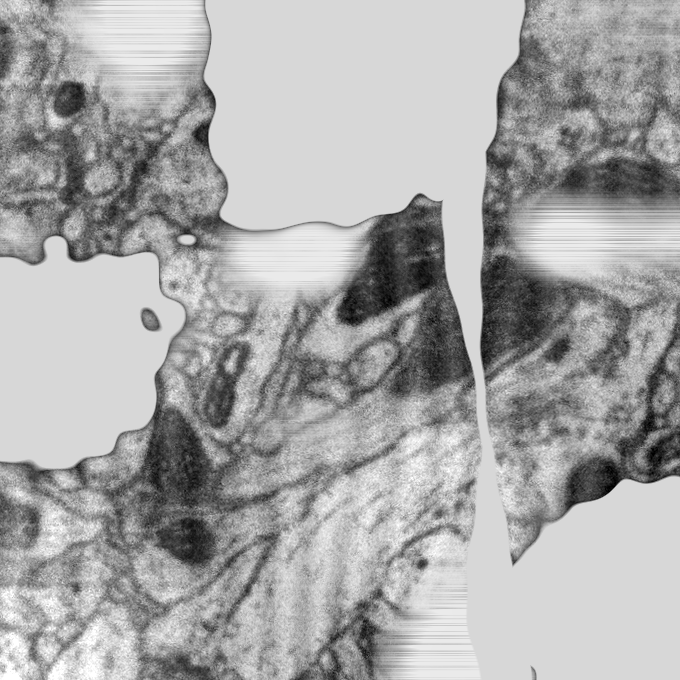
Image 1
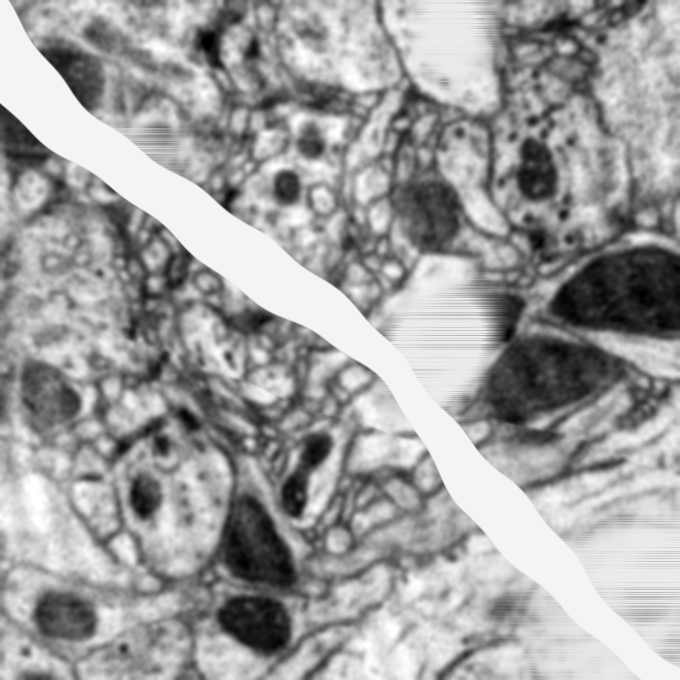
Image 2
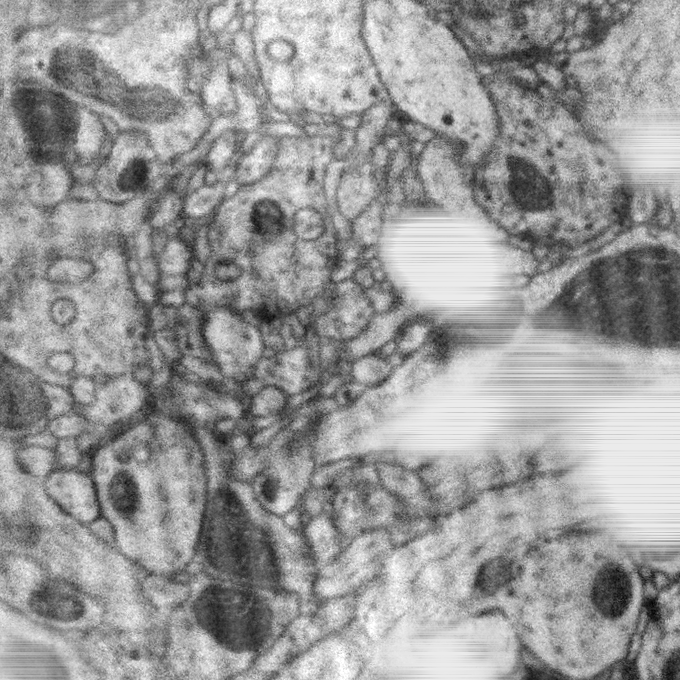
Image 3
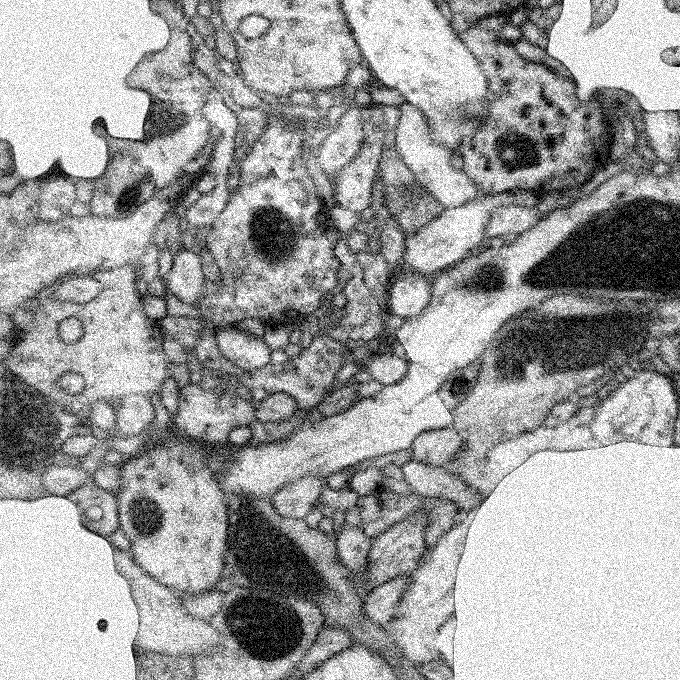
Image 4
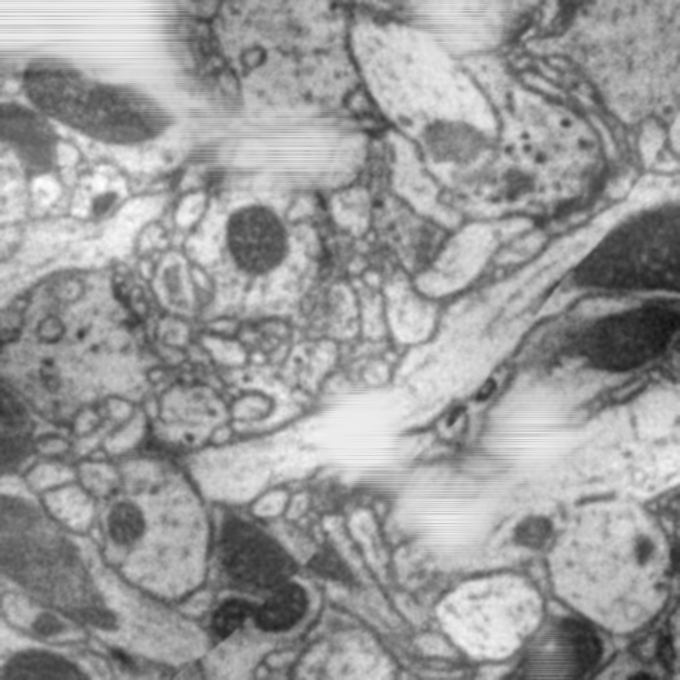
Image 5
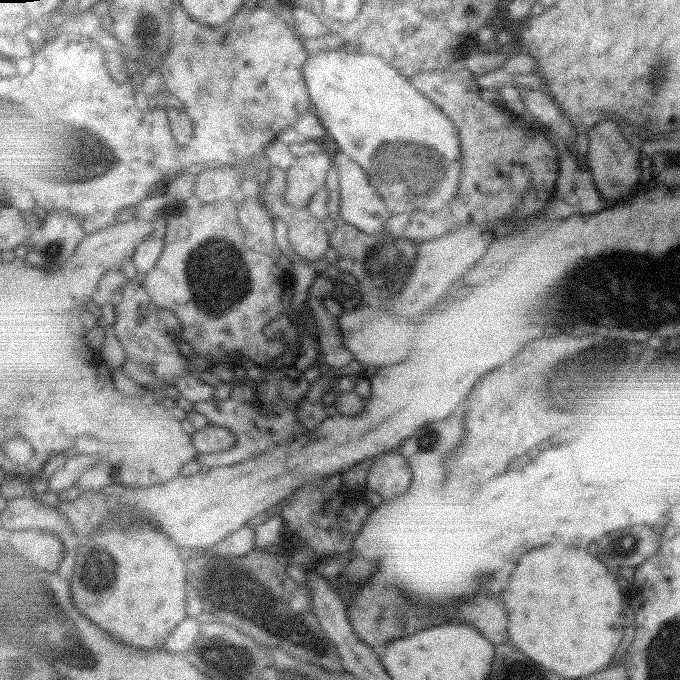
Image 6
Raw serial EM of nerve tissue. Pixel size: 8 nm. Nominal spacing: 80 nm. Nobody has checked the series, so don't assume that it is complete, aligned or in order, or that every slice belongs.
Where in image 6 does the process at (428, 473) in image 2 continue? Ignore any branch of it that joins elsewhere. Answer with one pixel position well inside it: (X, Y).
(390, 476)

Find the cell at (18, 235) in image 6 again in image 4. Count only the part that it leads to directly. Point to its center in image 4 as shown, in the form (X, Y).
(57, 196)

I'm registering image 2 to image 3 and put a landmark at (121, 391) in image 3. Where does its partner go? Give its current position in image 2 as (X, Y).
(150, 400)

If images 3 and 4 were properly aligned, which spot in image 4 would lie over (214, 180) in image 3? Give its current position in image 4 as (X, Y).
(212, 189)

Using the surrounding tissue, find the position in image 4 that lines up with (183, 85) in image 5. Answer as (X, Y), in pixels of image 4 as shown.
(205, 86)

